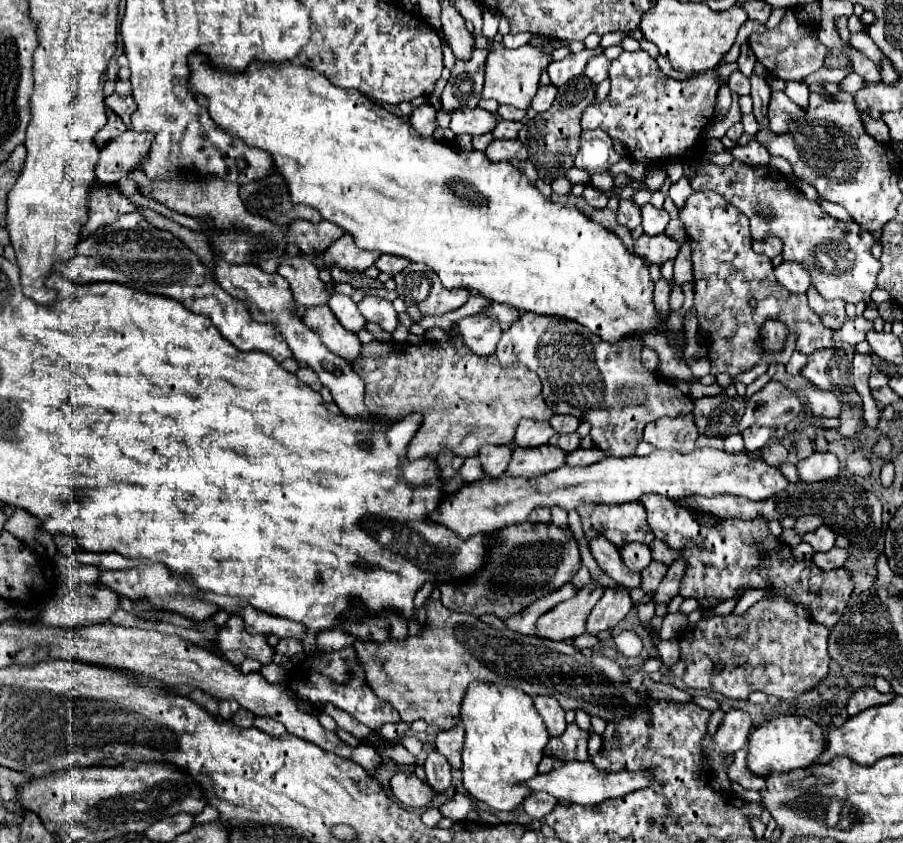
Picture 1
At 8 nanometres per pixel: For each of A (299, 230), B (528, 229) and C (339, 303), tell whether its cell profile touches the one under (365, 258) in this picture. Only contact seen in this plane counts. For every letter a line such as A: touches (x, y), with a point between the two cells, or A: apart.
A: touches (333, 242)
B: touches (359, 246)
C: apart

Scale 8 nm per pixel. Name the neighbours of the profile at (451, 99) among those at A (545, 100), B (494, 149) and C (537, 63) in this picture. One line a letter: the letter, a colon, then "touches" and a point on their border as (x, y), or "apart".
A: apart
B: apart
C: touches (484, 74)

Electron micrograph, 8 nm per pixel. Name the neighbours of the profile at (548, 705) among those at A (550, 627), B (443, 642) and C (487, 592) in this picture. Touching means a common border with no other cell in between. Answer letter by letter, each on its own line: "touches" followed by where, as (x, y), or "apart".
A: apart
B: touches (554, 700)
C: apart

